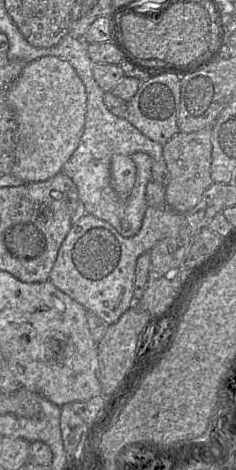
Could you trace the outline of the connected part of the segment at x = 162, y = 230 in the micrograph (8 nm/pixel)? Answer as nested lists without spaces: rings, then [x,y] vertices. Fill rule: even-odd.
[[[147,206],[140,231],[132,237],[123,237],[108,222],[86,213],[77,223],[71,225],[59,248],[49,280],[62,292],[80,303],[87,312],[93,312],[111,325],[117,322],[134,302],[134,279],[138,257],[145,252],[150,252],[160,240],[178,236],[183,225],[183,214],[168,207]]]

